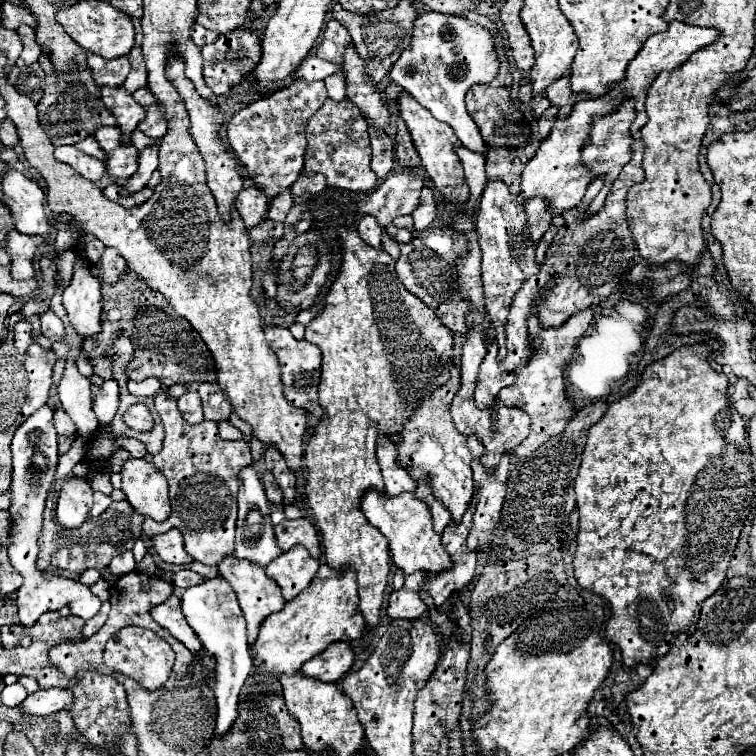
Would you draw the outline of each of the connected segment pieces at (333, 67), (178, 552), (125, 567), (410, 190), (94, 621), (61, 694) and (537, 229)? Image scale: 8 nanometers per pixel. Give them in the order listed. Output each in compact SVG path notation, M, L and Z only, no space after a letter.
M309 56L309 58L305 58L303 60L303 64L299 66L299 70L297 70L297 74L295 74L295 80L301 76L301 78L305 78L305 80L323 80L325 76L331 76L331 74L335 74L335 72L339 72L341 68L337 66L337 64L331 64L331 62L325 62L325 60L321 60L321 58L317 58L317 56Z
M171 528L169 532L153 536L151 542L153 542L153 550L163 562L169 562L169 564L189 564L191 562L191 556L187 556L183 548L183 536L177 528Z
M125 550L125 552L117 554L117 556L111 560L109 568L111 568L111 572L113 572L115 576L123 576L123 574L135 570L135 558L133 558L133 552L131 552L131 550Z
M391 172L377 190L369 192L365 200L359 202L357 212L359 216L373 214L379 220L381 228L385 228L393 222L395 216L411 214L417 208L423 186L423 178L415 172Z
M103 602L101 612L99 612L97 616L93 616L91 620L87 620L87 622L85 622L85 626L83 626L83 636L85 636L85 638L93 636L93 634L95 634L95 632L105 624L107 614L109 614L109 602Z
M49 688L49 690L37 690L37 692L29 694L15 708L27 716L47 716L47 714L63 710L69 704L71 704L71 692L69 690Z
M531 198L525 202L525 214L527 214L527 232L537 242L551 222L551 214L547 214L547 204L543 202L543 198Z

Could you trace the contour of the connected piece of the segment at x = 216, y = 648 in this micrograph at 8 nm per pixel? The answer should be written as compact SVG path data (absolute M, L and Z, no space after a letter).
M219 576L213 580L205 580L199 586L185 588L183 596L181 596L181 608L183 608L187 622L199 636L201 644L205 646L205 650L211 656L215 656L215 660L217 660L217 676L215 676L217 680L213 686L215 702L217 702L217 726L215 726L213 738L219 738L219 736L225 736L227 730L231 728L231 724L237 720L239 692L253 668L253 662L249 656L247 634L245 634L245 618L237 604L235 592Z

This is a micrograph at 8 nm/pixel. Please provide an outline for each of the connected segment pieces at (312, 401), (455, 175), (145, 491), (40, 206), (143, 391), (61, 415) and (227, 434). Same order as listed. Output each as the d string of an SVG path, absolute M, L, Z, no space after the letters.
M265 326L263 332L265 332L265 338L267 338L271 350L275 352L275 356L279 360L287 402L315 414L317 418L323 416L323 408L317 402L317 384L319 384L319 374L321 374L321 350L307 340L293 338L293 334L281 326Z
M407 92L399 94L397 108L399 108L399 116L407 124L407 130L411 132L411 138L421 156L421 162L423 162L429 178L433 180L433 184L439 188L439 192L449 202L455 202L455 204L461 204L461 200L467 200L467 184L463 184L463 168L455 154L455 146L459 144L459 140L455 136L453 128L449 124L435 120L431 116L431 112L427 112L427 108L423 108L419 102L415 102Z
M129 458L123 462L123 470L121 470L121 478L123 478L123 486L121 490L127 496L127 502L143 516L151 516L153 520L165 520L171 512L169 506L169 496L167 496L167 480L163 476L163 472L159 472L155 468L153 462L145 460L145 458Z
M17 170L3 176L3 204L11 208L15 230L21 234L47 234L49 220L45 214L45 194L41 186Z
M147 378L147 380L143 380L143 382L129 382L129 384L127 384L127 390L129 390L133 396L141 396L141 398L157 394L159 388L161 388L161 384L159 384L159 380L155 380L155 378Z
M57 410L57 412L54 412L53 422L59 436L75 436L75 434L77 434L75 424L71 424L71 418L69 418L63 410Z
M219 422L219 434L223 440L241 440L243 434L231 422Z

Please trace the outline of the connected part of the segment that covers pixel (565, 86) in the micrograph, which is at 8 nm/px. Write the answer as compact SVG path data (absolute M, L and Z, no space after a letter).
M569 72L563 76L563 78L559 78L557 82L553 82L547 90L545 90L545 94L547 94L547 98L549 98L549 102L553 104L553 106L565 106L569 100L571 100L571 96L573 96L573 92L569 90Z

